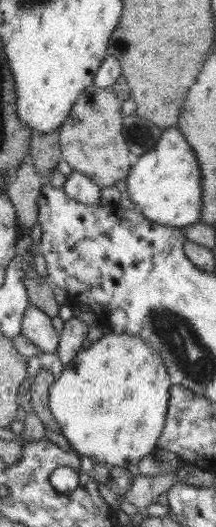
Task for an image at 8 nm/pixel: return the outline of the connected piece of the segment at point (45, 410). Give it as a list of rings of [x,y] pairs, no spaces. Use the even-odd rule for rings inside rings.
[[[47,369],[39,370],[30,387],[30,392],[32,394],[32,410],[47,430],[53,431],[57,434],[62,434],[60,426],[56,423],[56,420],[49,409],[49,388],[54,381],[54,376],[50,371]]]

